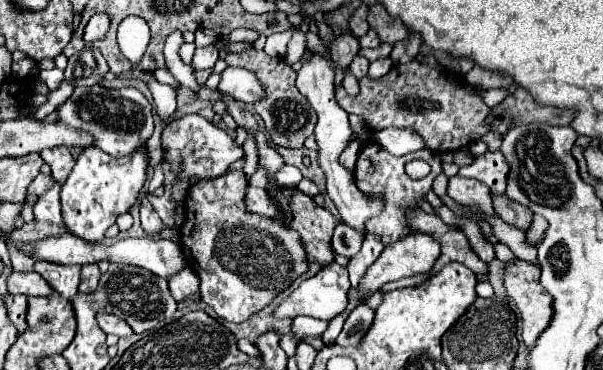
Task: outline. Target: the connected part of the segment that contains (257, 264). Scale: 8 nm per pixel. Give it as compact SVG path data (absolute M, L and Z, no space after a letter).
M228 170L224 176L214 180L198 180L190 186L190 192L184 200L184 224L180 226L180 244L188 266L200 278L200 294L214 312L230 322L244 322L250 314L264 308L272 296L286 290L298 276L308 270L308 260L304 260L304 248L296 240L296 232L272 222L270 218L248 214L244 208L244 190L246 174Z

